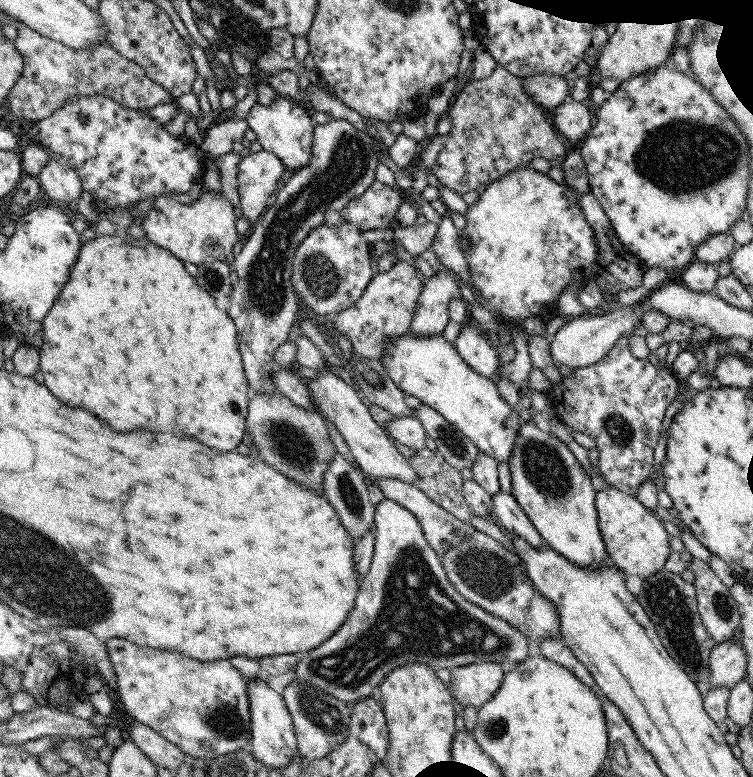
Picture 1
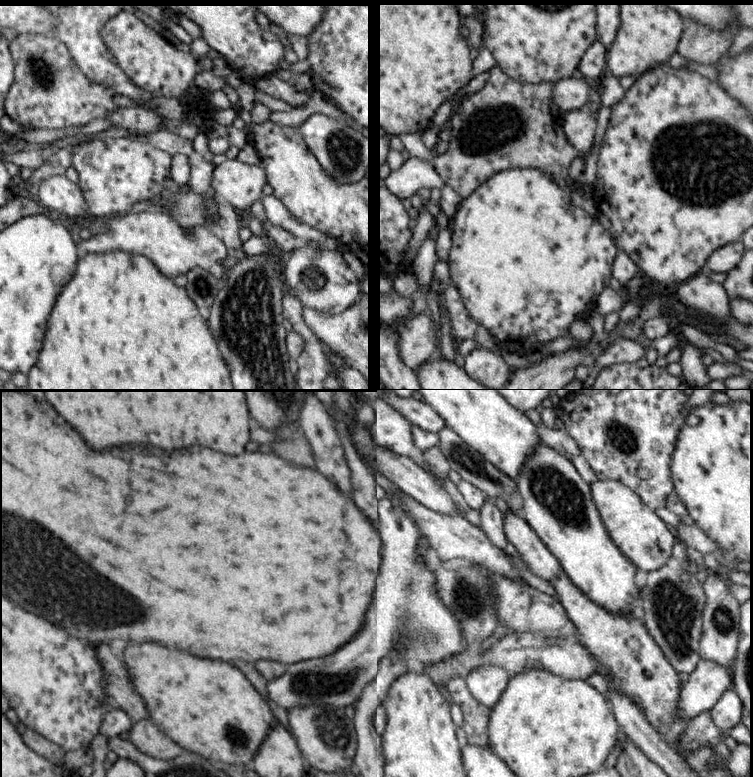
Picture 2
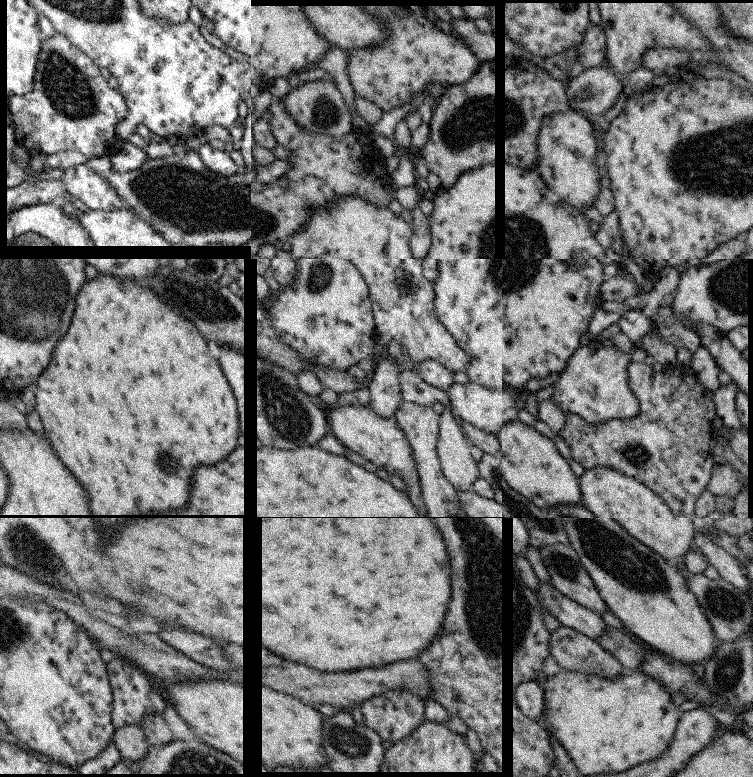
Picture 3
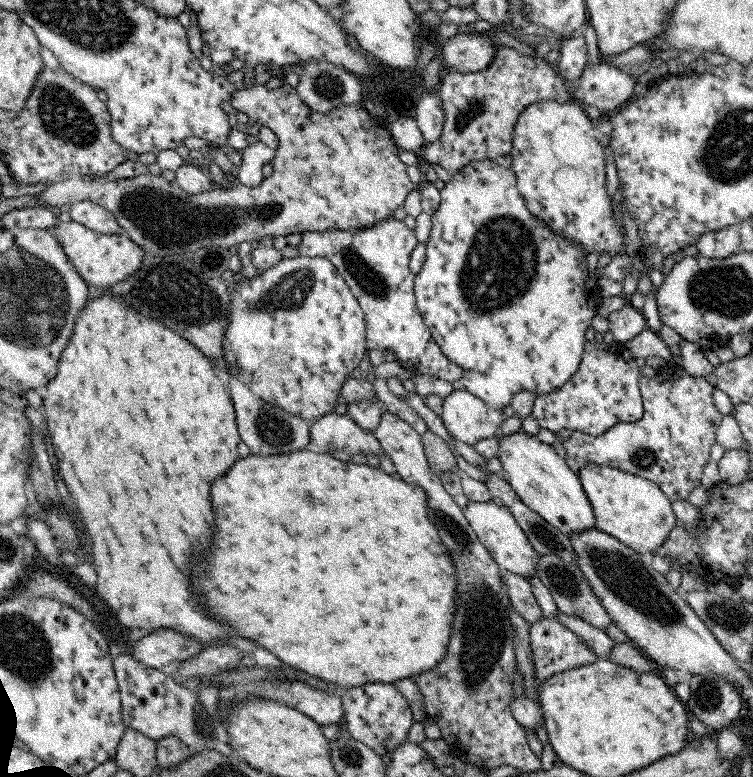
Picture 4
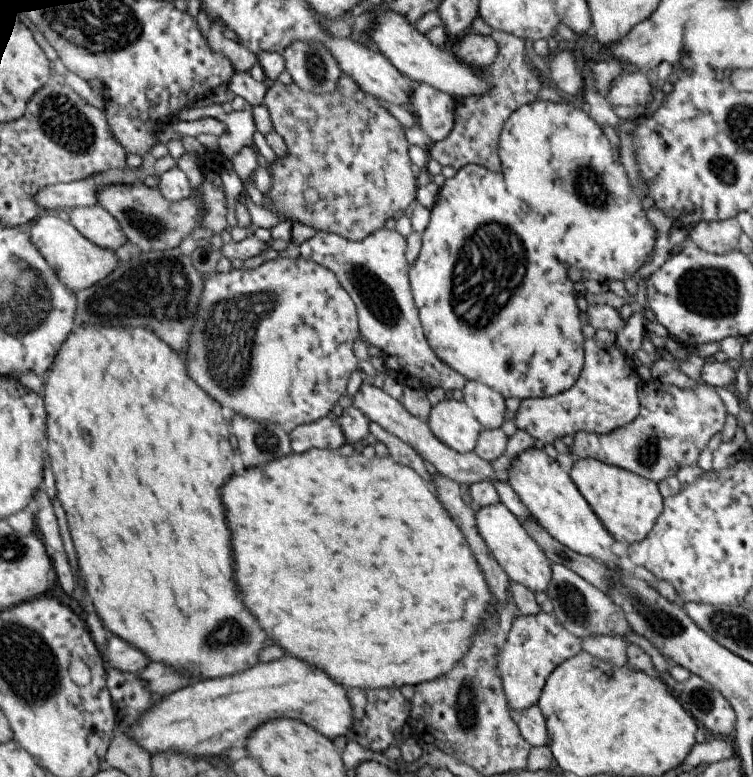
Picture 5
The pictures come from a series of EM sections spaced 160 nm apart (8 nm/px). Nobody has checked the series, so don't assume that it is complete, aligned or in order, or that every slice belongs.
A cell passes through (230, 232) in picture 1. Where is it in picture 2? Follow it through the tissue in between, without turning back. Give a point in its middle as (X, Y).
(152, 235)

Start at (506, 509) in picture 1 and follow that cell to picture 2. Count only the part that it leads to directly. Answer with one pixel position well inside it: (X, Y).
(531, 551)

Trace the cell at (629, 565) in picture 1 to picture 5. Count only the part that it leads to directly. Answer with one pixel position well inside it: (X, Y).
(628, 506)

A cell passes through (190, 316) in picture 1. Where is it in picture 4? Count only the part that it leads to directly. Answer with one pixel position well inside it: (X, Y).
(139, 425)

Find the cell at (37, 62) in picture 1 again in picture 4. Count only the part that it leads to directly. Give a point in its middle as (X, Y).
(64, 128)

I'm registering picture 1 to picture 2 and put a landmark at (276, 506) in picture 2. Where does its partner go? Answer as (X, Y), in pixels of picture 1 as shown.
(274, 503)

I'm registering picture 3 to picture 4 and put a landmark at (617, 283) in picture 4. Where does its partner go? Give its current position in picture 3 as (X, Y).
(611, 282)

